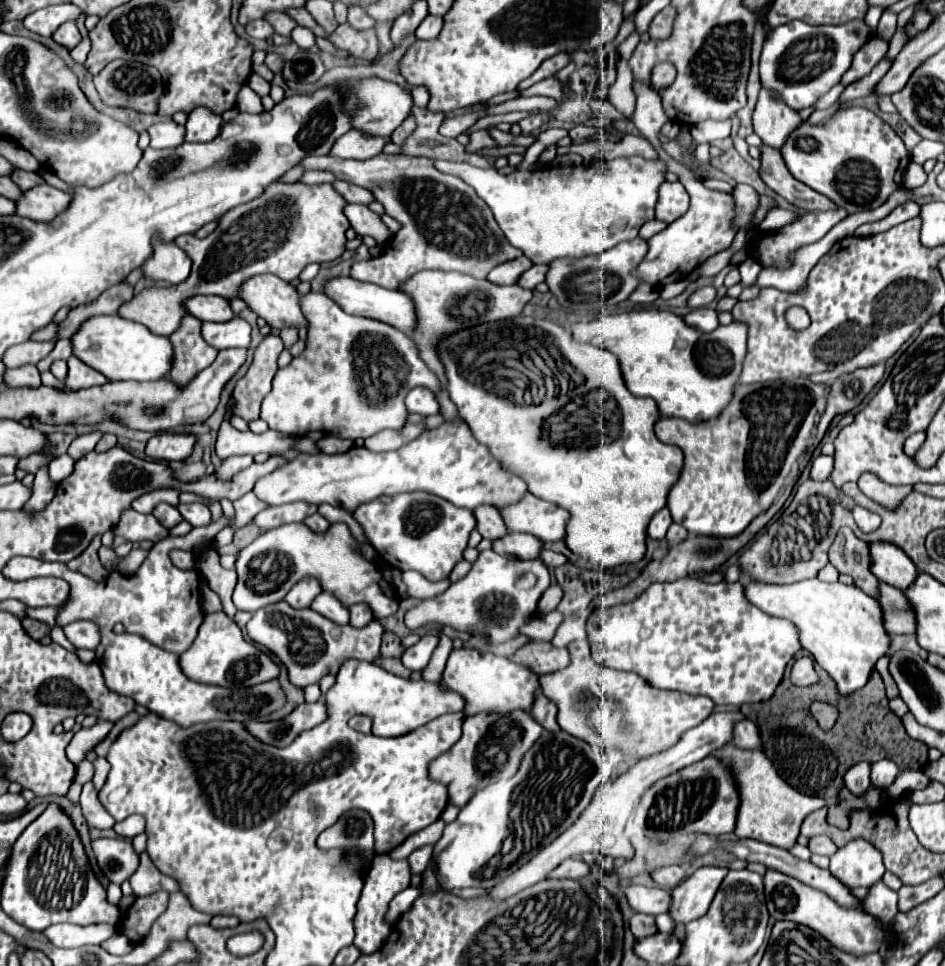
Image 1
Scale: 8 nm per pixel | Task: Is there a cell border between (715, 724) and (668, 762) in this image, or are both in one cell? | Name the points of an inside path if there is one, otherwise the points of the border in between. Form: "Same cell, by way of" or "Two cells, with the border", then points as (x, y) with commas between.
Same cell, by way of (691, 740)

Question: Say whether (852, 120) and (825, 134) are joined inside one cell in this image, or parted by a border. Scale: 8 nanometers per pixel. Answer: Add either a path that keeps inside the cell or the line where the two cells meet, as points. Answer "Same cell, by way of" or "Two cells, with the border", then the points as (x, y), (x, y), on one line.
Same cell, by way of (850, 132)

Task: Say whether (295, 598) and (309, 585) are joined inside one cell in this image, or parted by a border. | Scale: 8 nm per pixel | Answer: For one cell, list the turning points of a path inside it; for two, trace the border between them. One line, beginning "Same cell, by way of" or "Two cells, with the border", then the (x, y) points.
Same cell, by way of (294, 597)

